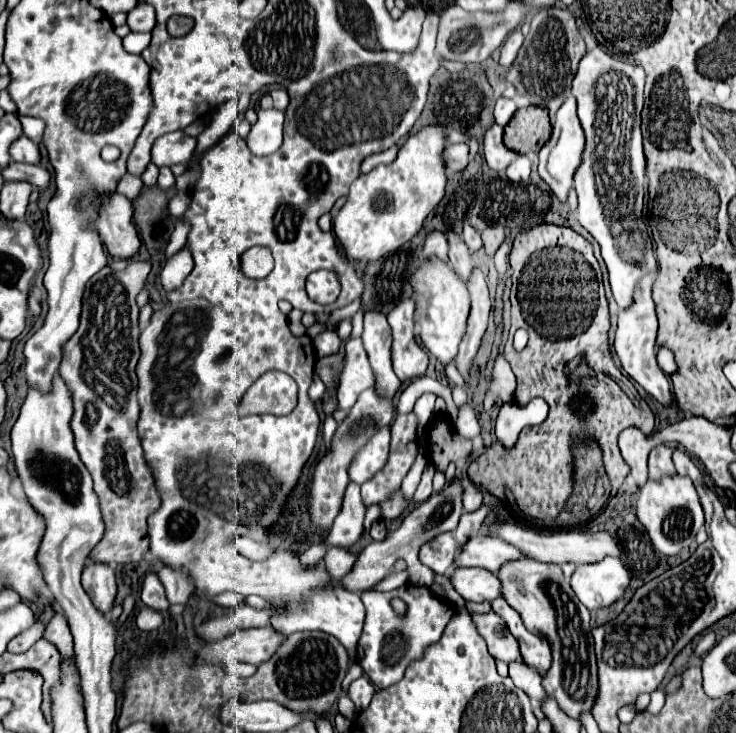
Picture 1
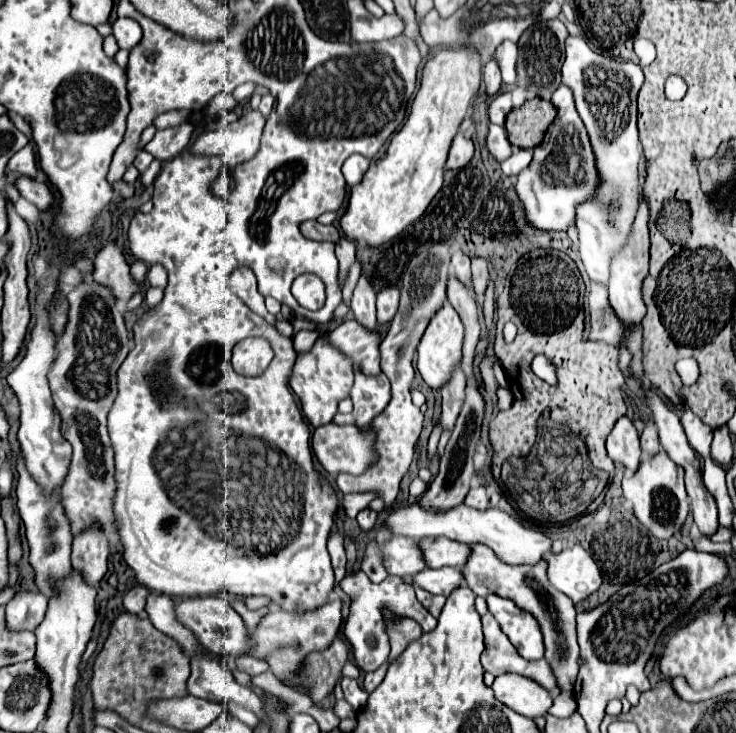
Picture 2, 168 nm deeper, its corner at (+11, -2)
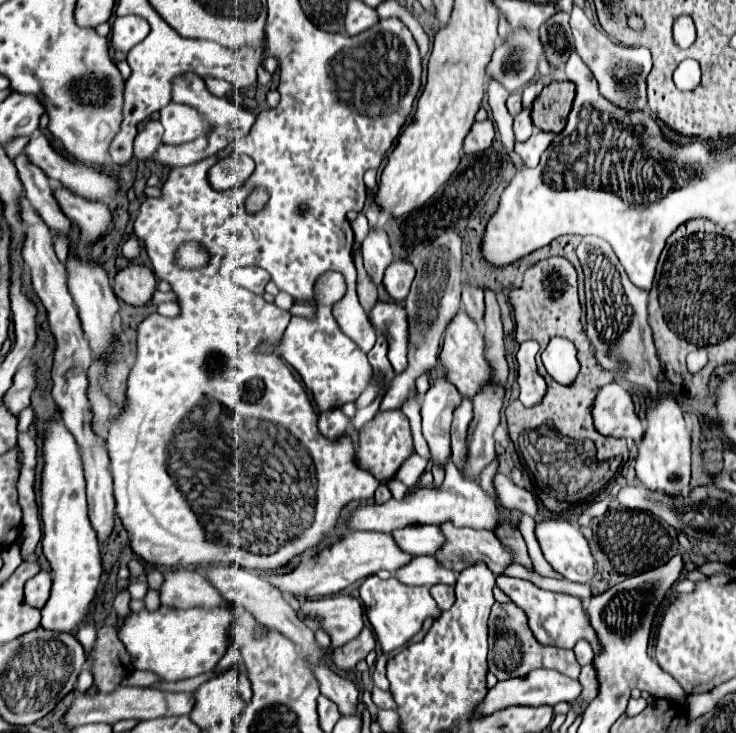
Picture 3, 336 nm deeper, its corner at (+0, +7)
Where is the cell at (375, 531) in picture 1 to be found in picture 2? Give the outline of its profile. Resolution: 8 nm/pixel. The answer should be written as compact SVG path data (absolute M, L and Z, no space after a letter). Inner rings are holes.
M363 509L359 515L357 515L357 523L359 523L359 527L363 529L363 531L369 531L369 529L373 529L373 525L377 523L377 513L373 511L373 509Z

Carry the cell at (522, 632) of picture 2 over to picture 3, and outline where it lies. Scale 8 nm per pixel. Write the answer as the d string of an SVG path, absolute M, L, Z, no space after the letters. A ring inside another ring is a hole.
M500 576L500 578L496 578L496 584L520 610L524 610L524 614L528 618L528 626L540 644L558 646L558 648L574 648L574 644L580 638L584 638L592 644L594 652L600 652L600 644L596 642L596 634L586 620L580 598L574 598L570 594L560 594L560 592L546 592L546 590L540 590L538 586L534 586L532 582L518 580L518 578Z

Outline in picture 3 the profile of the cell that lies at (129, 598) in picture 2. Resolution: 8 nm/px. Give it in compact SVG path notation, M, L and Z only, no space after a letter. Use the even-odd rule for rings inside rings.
M132 580L132 582L128 584L128 592L132 594L132 598L142 600L142 598L148 594L148 584L146 584L146 580Z

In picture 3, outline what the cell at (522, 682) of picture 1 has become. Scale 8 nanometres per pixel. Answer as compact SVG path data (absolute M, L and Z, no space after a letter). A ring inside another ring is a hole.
M532 670L532 674L524 676L524 678L510 678L504 682L498 682L494 688L488 690L488 696L484 698L484 702L480 704L478 712L480 714L490 714L496 712L504 706L554 706L558 702L574 702L580 694L580 682L572 680L556 670Z

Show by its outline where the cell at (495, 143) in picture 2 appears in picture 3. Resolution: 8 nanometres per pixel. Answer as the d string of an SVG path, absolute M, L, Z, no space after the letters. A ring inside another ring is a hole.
M530 108L522 110L520 114L514 116L514 136L516 136L516 140L524 142L532 134L532 130L534 130L534 126L532 126L532 120L530 120Z

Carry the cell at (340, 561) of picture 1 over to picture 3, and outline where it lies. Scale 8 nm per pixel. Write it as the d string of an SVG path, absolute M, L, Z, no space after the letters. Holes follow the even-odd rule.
M376 574L364 578L360 586L360 600L366 608L366 616L374 628L382 652L392 652L396 648L402 648L422 628L422 622L428 616L438 618L442 614L442 610L438 608L426 586L404 586L394 576L388 580L380 580Z

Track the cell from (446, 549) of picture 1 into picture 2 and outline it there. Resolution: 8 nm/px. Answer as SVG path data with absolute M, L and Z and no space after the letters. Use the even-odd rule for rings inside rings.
M391 537L385 543L379 543L379 549L383 555L383 565L389 575L407 577L425 569L425 561L417 551L415 539Z

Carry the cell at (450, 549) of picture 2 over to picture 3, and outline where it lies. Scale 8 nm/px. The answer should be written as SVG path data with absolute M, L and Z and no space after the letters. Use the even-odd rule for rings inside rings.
M416 524L416 526L406 526L402 530L392 532L394 540L402 550L408 550L408 554L414 556L434 556L440 546L444 546L444 534L440 534L438 526L430 524Z

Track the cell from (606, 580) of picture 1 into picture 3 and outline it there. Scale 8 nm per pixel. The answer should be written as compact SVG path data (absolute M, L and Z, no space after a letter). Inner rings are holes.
M558 518L558 520L546 520L546 522L538 522L536 524L536 538L540 542L540 548L544 552L544 558L548 560L548 564L562 574L566 580L572 582L588 582L596 576L596 558L592 552L592 546L588 546L588 540L584 538L584 534L580 534L580 528Z

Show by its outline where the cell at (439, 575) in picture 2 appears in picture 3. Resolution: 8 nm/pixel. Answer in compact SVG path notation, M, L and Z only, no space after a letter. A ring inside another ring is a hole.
M414 556L412 562L396 570L394 576L410 586L434 586L456 582L456 572L440 566L434 556Z

